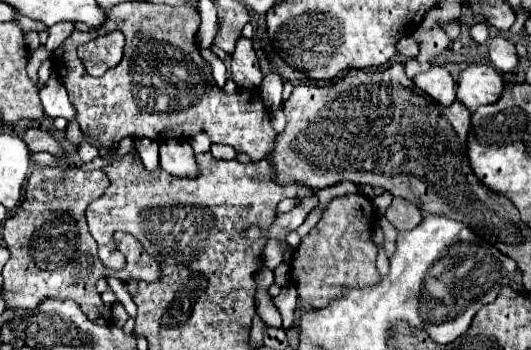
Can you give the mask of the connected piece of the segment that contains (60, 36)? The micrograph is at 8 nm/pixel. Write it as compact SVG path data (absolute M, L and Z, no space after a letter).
M58 23L54 27L48 29L50 31L50 37L46 41L46 49L48 51L54 51L56 47L60 47L60 43L74 31L74 23Z

